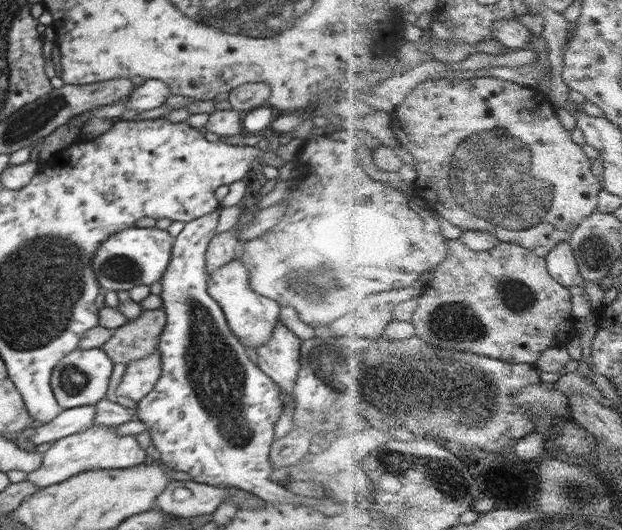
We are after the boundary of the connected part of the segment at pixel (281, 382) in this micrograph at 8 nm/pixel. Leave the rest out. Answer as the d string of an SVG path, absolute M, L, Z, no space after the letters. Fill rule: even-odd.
M276 322L273 330L272 339L249 352L249 356L278 384L279 393L282 391L286 397L290 397L288 406L294 409L293 387L300 369L302 341L284 323Z

